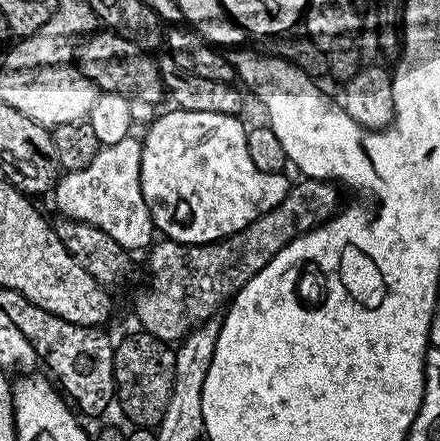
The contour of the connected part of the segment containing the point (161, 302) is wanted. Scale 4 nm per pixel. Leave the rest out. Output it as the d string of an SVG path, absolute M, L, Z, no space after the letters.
M301 178L299 182L293 182L289 186L286 197L277 207L270 209L250 225L246 225L246 229L225 239L220 239L216 243L175 243L172 239L164 239L160 241L160 244L157 242L147 252L147 254L149 253L148 284L136 291L136 319L140 322L139 326L149 335L158 337L164 343L179 344L180 340L187 337L190 332L209 322L215 316L212 314L216 310L219 312L225 304L231 301L237 291L248 284L250 277L259 273L287 243L294 241L307 231L313 231L325 219L336 214L338 210L338 204L336 204L337 184L326 179Z

